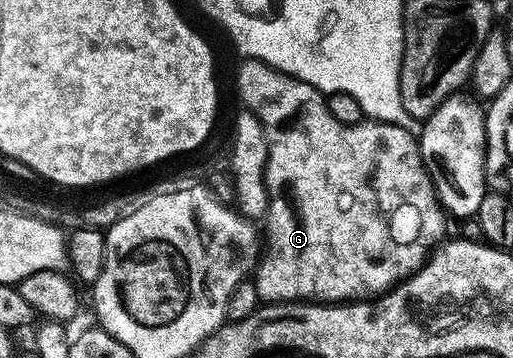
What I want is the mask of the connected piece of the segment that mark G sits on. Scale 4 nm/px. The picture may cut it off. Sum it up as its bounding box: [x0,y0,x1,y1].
[237,58,447,304]

